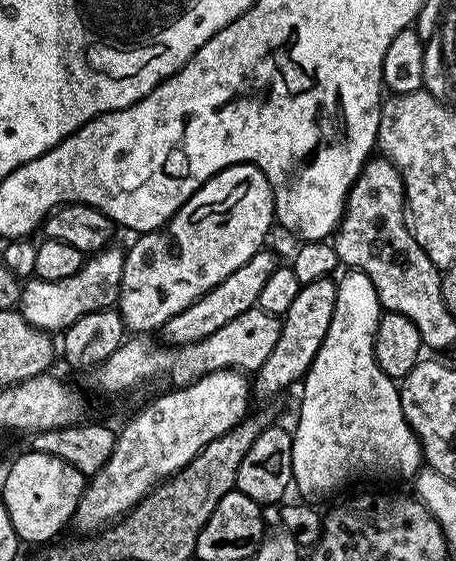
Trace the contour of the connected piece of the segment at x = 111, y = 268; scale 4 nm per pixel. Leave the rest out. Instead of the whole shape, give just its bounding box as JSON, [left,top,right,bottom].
[18,246,124,334]

